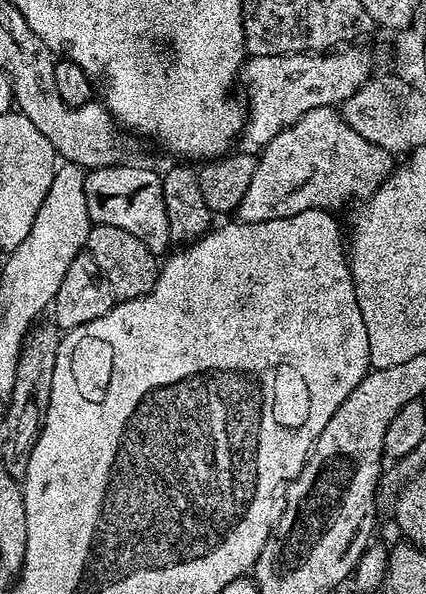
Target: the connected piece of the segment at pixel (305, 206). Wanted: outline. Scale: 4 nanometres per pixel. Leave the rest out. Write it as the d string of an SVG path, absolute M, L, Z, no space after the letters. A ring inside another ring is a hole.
M324 106L307 112L295 124L284 127L271 139L257 158L255 176L247 188L243 200L235 211L236 221L259 224L267 220L283 220L287 216L299 216L308 210L336 211L336 206L349 202L352 198L368 200L381 187L395 169L394 155L365 140L351 124L342 118L340 109Z

